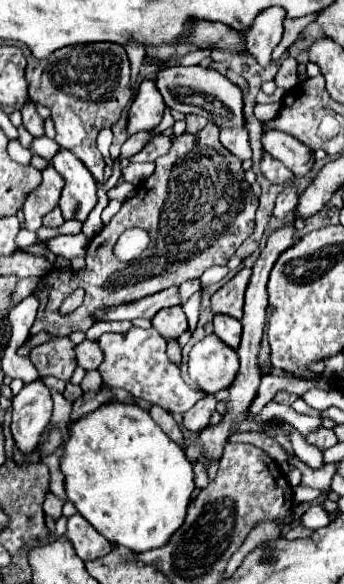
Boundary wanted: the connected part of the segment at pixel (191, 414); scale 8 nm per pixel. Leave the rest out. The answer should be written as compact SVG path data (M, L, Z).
M207 395L205 399L201 399L201 403L197 403L195 407L191 407L189 411L183 413L183 429L191 431L191 433L199 433L205 429L205 425L209 425L209 417L215 411L217 401L213 399L213 395Z

